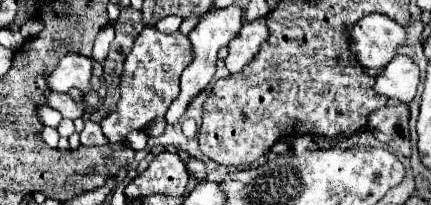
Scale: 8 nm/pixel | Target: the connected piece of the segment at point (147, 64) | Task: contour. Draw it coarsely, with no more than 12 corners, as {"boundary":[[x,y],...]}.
{"boundary":[[146,26],[100,120],[124,144],[166,114],[192,64],[188,36]]}

